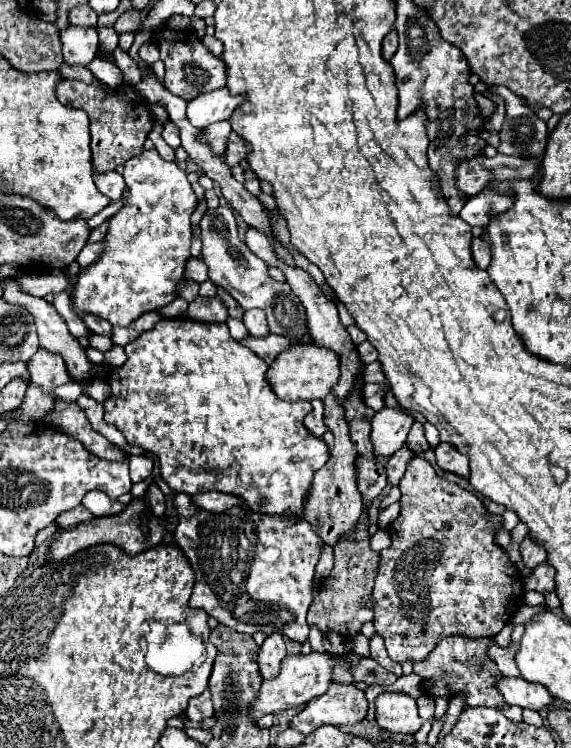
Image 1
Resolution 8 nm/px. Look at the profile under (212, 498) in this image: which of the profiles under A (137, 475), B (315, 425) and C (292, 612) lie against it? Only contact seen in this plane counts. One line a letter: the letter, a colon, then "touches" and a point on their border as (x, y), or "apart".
A: apart
B: apart
C: touches (212, 511)

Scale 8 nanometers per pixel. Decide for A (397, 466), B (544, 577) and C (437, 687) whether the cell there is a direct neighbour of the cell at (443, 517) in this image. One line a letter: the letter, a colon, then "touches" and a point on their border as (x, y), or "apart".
A: touches (405, 469)
B: touches (522, 583)
C: touches (464, 637)

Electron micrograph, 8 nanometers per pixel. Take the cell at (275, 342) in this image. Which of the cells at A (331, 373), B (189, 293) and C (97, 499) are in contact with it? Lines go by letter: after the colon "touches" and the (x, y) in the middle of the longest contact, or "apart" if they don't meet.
A: touches (277, 353)
B: apart
C: apart

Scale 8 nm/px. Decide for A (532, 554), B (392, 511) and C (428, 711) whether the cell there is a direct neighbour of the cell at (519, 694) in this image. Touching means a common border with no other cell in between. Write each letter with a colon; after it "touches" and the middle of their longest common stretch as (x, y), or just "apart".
A: apart
B: apart
C: apart

